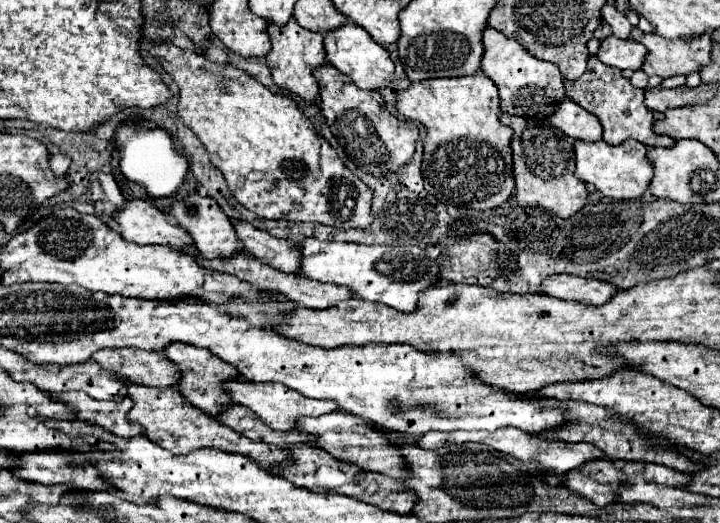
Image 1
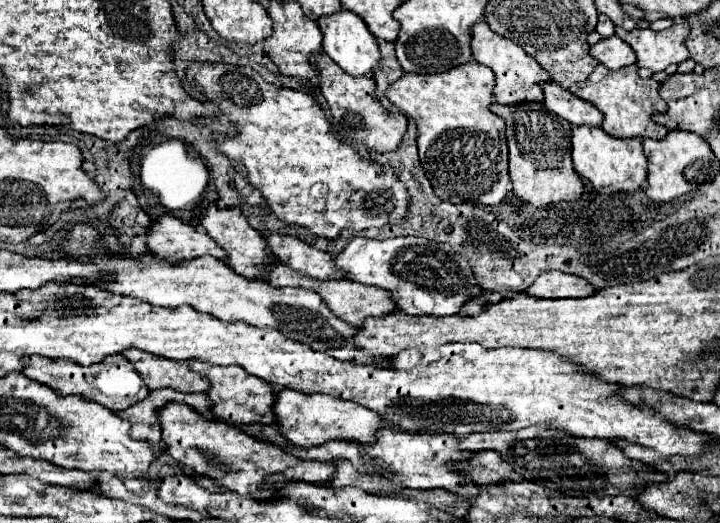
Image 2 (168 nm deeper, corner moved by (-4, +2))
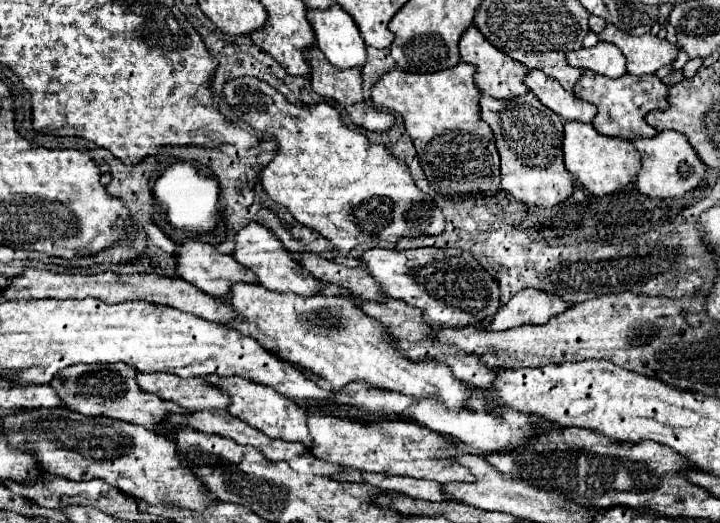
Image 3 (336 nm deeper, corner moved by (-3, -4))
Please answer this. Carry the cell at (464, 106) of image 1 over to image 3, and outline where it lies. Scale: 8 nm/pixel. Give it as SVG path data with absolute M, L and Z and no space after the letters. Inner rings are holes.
M459 62L457 66L441 72L431 72L431 74L411 74L401 68L391 68L385 72L375 86L371 88L371 100L377 106L391 108L397 114L401 114L403 124L417 148L419 162L425 170L425 176L433 190L445 198L455 198L465 196L465 198L475 198L475 196L487 196L487 192L497 192L501 184L501 174L499 174L499 154L495 150L495 138L491 128L479 118L479 98L481 92L473 82L475 68L471 64Z

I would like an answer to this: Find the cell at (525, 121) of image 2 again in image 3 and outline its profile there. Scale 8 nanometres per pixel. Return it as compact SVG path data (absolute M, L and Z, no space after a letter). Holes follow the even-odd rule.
M527 92L517 98L499 100L493 96L481 96L479 100L481 120L487 122L495 134L495 146L501 158L501 184L515 200L535 206L555 206L567 200L573 192L573 180L563 164L563 120L549 108L545 108L533 92Z

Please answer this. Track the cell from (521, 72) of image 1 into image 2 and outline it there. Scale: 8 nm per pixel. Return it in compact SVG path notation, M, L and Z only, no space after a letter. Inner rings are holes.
M476 22L472 26L472 54L474 60L492 68L496 76L496 88L494 98L498 104L520 104L520 102L542 102L542 82L550 82L548 72L532 58L518 48L518 44L506 40L504 36L498 36L496 32L490 32L490 26L486 22Z

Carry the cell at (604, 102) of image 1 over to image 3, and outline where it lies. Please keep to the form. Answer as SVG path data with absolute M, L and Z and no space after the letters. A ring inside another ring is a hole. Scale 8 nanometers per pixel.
M589 70L581 72L581 78L577 80L577 86L573 88L577 98L587 100L597 106L597 116L593 118L595 130L605 136L617 136L617 138L625 138L625 140L653 138L657 134L657 130L645 122L645 114L655 108L665 108L667 90L669 88L655 74L653 76L623 74L621 78L607 78L603 74L589 72Z

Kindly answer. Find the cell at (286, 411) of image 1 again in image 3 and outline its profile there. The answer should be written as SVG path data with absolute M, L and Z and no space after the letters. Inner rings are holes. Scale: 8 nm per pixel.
M317 410L307 414L309 432L313 436L313 456L325 462L337 462L359 472L383 472L411 478L425 478L435 482L473 482L469 470L457 462L457 444L439 432L433 432L415 422L375 422L359 424L345 418L323 416Z

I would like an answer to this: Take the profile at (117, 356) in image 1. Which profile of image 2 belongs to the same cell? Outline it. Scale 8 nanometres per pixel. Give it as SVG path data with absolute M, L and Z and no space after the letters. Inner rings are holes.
M148 356L144 360L132 362L144 384L150 390L158 388L174 388L180 392L206 392L210 388L208 380L196 372L192 372L186 362L162 360L158 356Z

